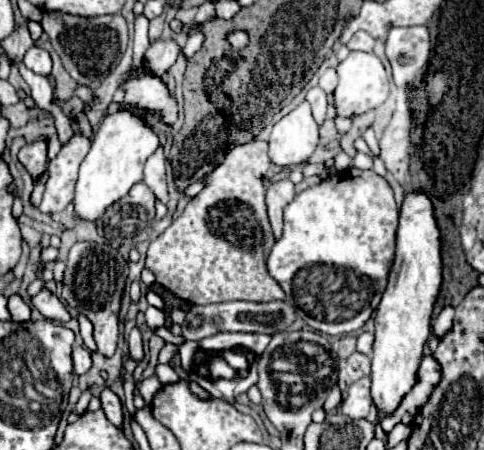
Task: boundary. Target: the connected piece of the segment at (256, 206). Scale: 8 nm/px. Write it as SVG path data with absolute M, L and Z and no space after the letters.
M259 139L233 147L225 161L207 175L205 189L187 203L181 217L149 245L145 265L179 299L195 305L231 299L255 303L285 301L283 289L271 279L265 265L275 243L261 181L271 165L267 151L269 145Z

